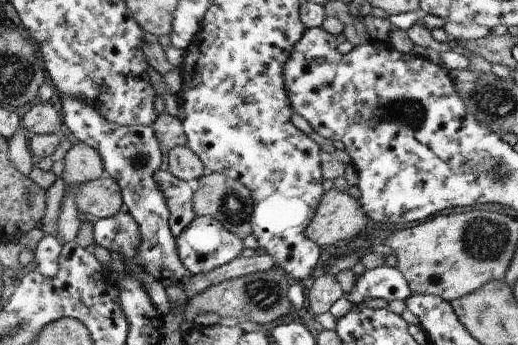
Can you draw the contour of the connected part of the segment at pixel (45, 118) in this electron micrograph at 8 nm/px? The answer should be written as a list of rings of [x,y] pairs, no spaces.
[[[38,102],[32,105],[31,110],[25,112],[20,119],[21,126],[28,137],[33,135],[61,135],[60,126],[63,123],[61,111],[52,104],[40,104]]]

